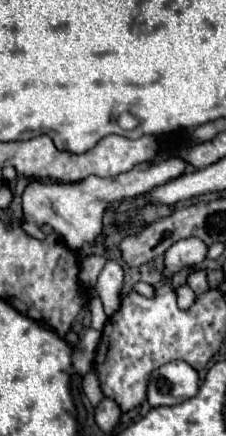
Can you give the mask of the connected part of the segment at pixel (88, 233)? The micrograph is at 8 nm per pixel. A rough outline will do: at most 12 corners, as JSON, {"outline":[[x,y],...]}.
{"outline":[[182,158],[114,178],[32,180],[22,230],[68,250],[94,244],[104,210],[184,172]]}

